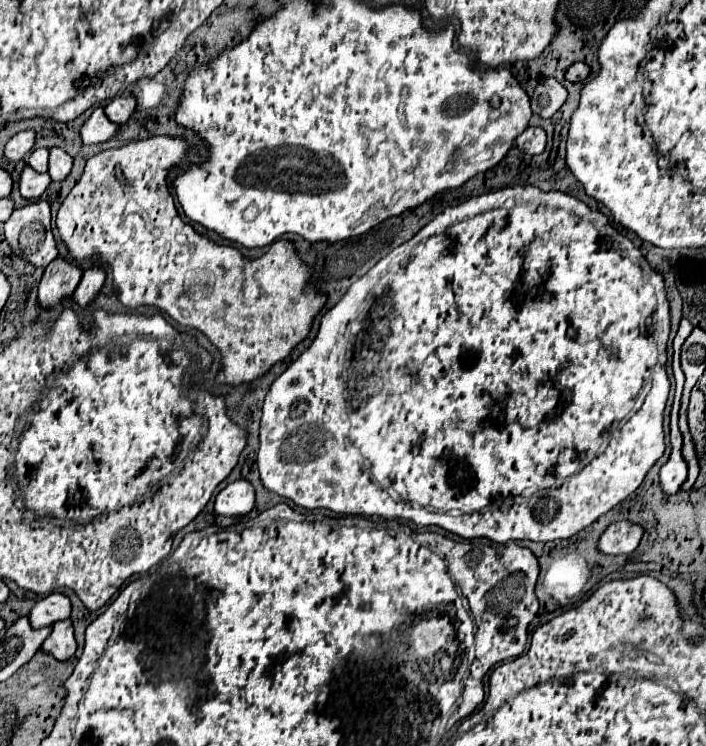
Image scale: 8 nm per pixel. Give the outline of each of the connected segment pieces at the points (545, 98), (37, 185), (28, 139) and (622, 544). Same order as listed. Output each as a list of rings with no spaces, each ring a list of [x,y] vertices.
[[[544,79],[532,93],[532,111],[542,119],[550,119],[566,101],[566,89],[556,79]]]
[[[26,165],[20,175],[20,195],[26,199],[36,199],[48,189],[50,181],[52,179],[48,173],[36,173],[32,167]]]
[[[26,129],[26,131],[20,131],[16,133],[8,143],[6,143],[6,149],[4,149],[4,155],[10,159],[10,161],[20,161],[24,155],[28,155],[34,147],[34,131],[32,129]]]
[[[616,521],[606,527],[598,539],[598,551],[604,555],[630,555],[644,535],[644,529],[632,521]]]

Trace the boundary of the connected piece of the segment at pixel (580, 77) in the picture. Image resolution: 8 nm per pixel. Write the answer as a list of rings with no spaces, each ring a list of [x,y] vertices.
[[[574,63],[574,65],[570,65],[570,67],[566,69],[564,79],[576,83],[576,81],[584,81],[588,75],[590,75],[590,67],[586,67],[584,63]]]

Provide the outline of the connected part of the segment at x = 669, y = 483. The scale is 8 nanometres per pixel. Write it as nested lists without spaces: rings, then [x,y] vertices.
[[[672,435],[672,453],[668,463],[660,469],[660,485],[666,493],[676,493],[688,477],[688,465],[682,457],[682,437]]]

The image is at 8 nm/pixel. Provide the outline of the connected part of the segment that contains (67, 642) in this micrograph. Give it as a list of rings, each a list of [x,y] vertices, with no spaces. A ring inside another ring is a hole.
[[[58,621],[52,625],[52,633],[42,645],[42,651],[52,655],[56,661],[66,661],[74,655],[76,651],[76,639],[74,639],[74,629],[72,621]]]

